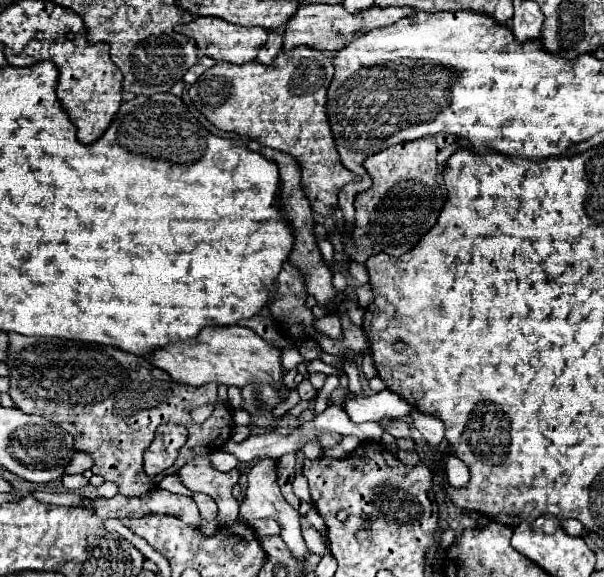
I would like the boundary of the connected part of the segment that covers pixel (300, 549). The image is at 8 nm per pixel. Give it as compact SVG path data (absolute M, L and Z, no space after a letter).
M259 459L257 465L251 469L249 473L249 485L247 485L247 493L245 499L241 501L239 507L239 519L241 521L255 521L255 519L265 519L271 517L281 525L281 535L283 541L287 543L287 547L291 549L291 553L299 559L303 559L305 555L309 555L309 549L301 537L301 527L299 527L299 513L283 499L279 485L277 485L277 475L275 475L275 461L273 459Z

